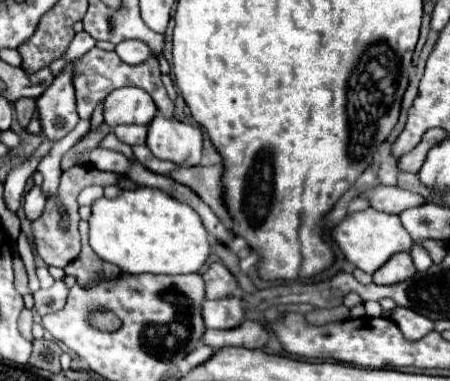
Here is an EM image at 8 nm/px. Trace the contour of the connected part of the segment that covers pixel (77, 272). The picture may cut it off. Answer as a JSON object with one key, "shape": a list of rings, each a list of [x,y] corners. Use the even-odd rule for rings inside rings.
{"shape":[[[87,221],[79,223],[79,231],[81,231],[81,253],[75,261],[71,261],[65,267],[65,273],[77,279],[77,285],[83,289],[89,289],[91,285],[97,285],[105,279],[119,279],[123,275],[123,271],[111,263],[101,261],[93,249],[87,243],[87,233],[89,233],[89,225]],[[103,273],[111,273],[111,275],[103,275]]]}

